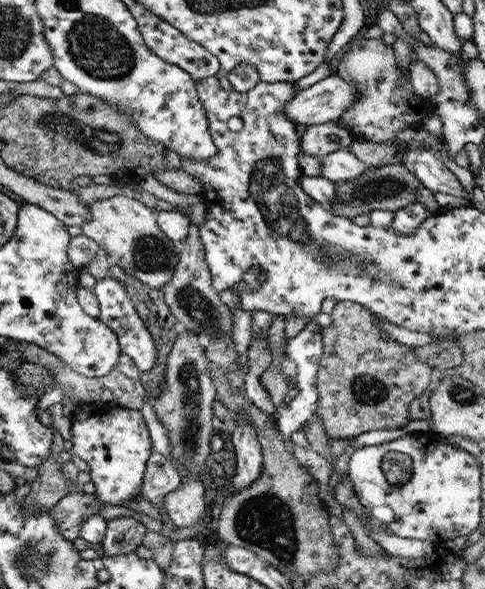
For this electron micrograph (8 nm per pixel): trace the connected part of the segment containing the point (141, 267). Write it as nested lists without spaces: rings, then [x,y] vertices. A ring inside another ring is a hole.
[[[122,194],[92,202],[89,204],[89,213],[91,220],[80,226],[82,234],[105,247],[112,263],[151,288],[162,288],[172,280],[179,262],[179,251],[160,229],[154,209]]]

